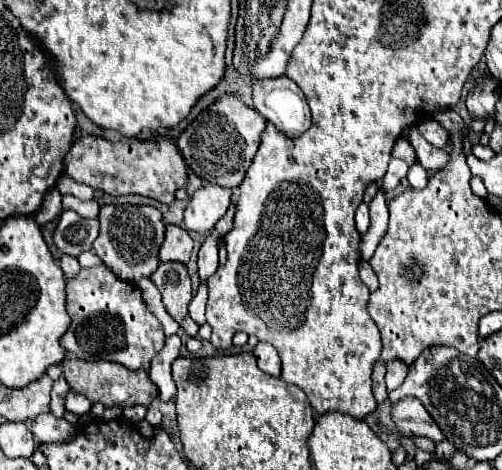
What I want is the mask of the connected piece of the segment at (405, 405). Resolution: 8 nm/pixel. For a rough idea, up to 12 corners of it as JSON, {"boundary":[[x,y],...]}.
{"boundary":[[414,397],[392,403],[392,421],[404,437],[444,439]]}

